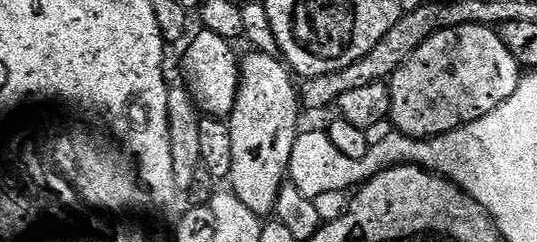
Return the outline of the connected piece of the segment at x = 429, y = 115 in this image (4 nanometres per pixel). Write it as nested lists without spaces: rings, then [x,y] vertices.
[[[458,25],[452,29],[433,35],[410,59],[391,74],[391,115],[390,124],[398,132],[410,137],[436,137],[442,133],[451,133],[463,125],[473,123],[489,111],[501,107],[513,91],[517,91],[521,80],[521,67],[513,55],[509,55],[509,47],[501,43],[498,32],[485,25]]]

